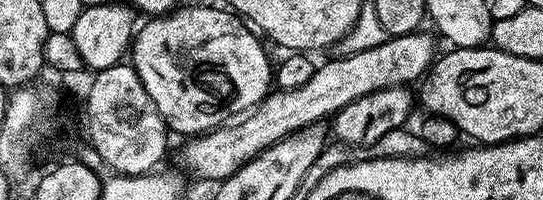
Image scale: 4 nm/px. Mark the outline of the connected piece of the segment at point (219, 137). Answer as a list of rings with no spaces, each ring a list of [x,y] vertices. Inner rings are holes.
[[[423,32],[387,37],[380,45],[371,45],[368,49],[359,49],[356,53],[349,54],[348,57],[335,57],[324,65],[320,64],[313,71],[312,78],[303,86],[296,89],[276,88],[242,119],[192,136],[188,140],[191,142],[183,149],[184,167],[189,172],[196,173],[203,181],[224,181],[246,161],[252,161],[258,153],[275,145],[282,137],[297,132],[301,127],[318,125],[334,118],[335,114],[349,107],[353,99],[361,99],[389,87],[410,86],[411,81],[418,82],[430,70],[437,57],[436,38],[430,32]]]

